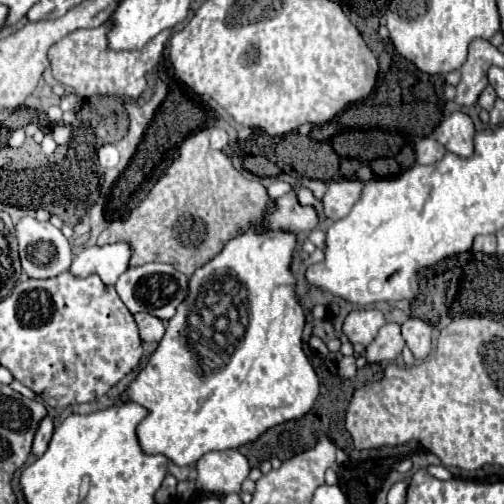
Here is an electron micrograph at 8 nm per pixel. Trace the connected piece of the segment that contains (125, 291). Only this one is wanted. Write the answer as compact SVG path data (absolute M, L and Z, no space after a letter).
M146 263L140 267L130 267L126 273L122 273L116 281L116 291L132 313L146 311L168 321L188 293L188 277L168 263Z

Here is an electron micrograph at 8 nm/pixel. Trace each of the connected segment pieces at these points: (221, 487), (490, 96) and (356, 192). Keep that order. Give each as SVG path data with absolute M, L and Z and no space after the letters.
M236 449L212 451L198 459L196 471L196 489L200 493L224 497L228 493L240 493L240 485L250 473L250 463Z
M488 85L482 93L480 93L480 99L478 99L478 105L480 107L484 107L486 111L490 111L492 109L492 105L494 105L494 101L496 101L496 91Z
M342 179L342 181L330 181L328 191L322 197L324 213L328 219L338 221L350 213L354 203L360 199L364 189L364 183L358 179Z

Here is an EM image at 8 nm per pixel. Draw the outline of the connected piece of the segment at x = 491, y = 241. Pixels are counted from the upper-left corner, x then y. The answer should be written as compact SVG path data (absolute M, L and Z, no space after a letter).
M478 235L472 249L482 253L496 253L496 235Z

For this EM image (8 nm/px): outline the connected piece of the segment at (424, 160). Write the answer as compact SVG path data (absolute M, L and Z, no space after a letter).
M432 137L416 139L414 151L416 151L416 163L422 163L422 165L436 163L446 153L446 149L436 139L432 139Z

